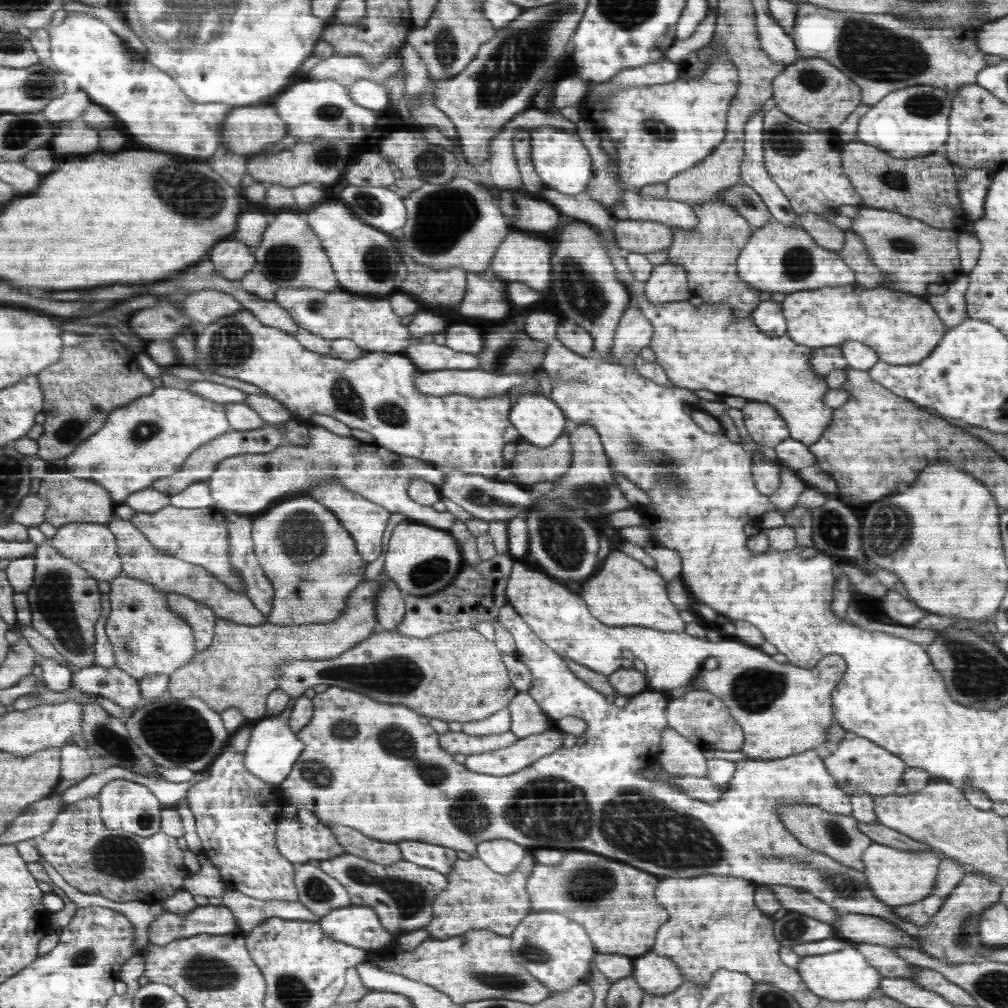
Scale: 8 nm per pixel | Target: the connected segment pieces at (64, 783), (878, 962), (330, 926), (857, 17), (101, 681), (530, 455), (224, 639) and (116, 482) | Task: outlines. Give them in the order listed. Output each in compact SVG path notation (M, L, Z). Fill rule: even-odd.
M68 743L63 748L63 774L56 792L64 794L68 789L85 782L94 775L94 760L90 750Z
M861 943L859 949L884 977L908 978L908 975L914 975L914 965L894 954L891 948L879 944Z
M350 904L334 909L321 916L319 924L330 938L359 949L386 948L386 945L393 944L396 939L381 925L377 912L368 906Z
M798 3L797 22L792 29L799 57L819 57L838 67L849 78L854 78L858 86L862 86L862 94L866 94L866 104L876 104L886 94L898 88L926 85L936 86L948 92L972 85L977 81L978 73L986 68L986 52L978 46L977 28L968 25L943 25L944 28L924 28L922 24L904 22L894 14L862 14L850 11L839 11L818 7L812 3Z
M94 665L73 674L72 687L91 696L106 697L125 709L137 709L143 699L141 680L122 670Z
M571 428L546 448L534 446L526 440L518 440L516 456L508 464L508 480L522 486L536 482L554 482L564 477L573 464Z
M370 581L358 586L351 594L350 600L346 602L346 610L336 621L312 623L312 624L268 624L248 626L234 622L230 619L218 618L217 633L214 642L202 654L194 657L192 664L188 664L178 672L172 673L169 695L178 700L190 698L201 698L205 700L214 710L223 713L229 708L238 708L240 714L244 715L251 723L261 720L268 714L269 694L276 690L281 682L278 671L288 661L297 660L322 660L340 657L348 649L352 649L358 642L365 641L374 631L376 626L377 598L381 592L380 581Z
M158 387L149 396L140 398L129 406L116 410L110 414L106 426L88 437L67 462L67 469L76 478L102 483L114 500L120 504L126 503L132 494L154 487L154 482L160 478L172 477L182 466L188 464L186 460L201 449L205 444L234 430L230 424L229 415L226 414L224 404L211 402L194 394L192 390L175 387Z

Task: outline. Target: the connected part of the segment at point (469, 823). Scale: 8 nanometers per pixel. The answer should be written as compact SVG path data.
M505 605L500 620L514 638L517 647L514 655L532 673L532 688L528 694L555 722L565 716L577 716L586 722L587 728L577 737L573 748L562 746L515 774L489 776L474 773L457 764L452 759L453 755L441 747L440 735L430 726L425 715L410 710L408 706L378 702L369 695L358 694L358 691L329 686L326 691L315 693L312 718L298 731L298 738L305 743L305 749L281 786L286 800L296 809L309 810L324 825L344 824L384 842L421 840L462 850L476 857L481 842L506 839L522 846L608 854L608 858L622 860L664 878L734 876L758 885L790 886L814 894L838 910L840 915L856 913L880 917L914 938L921 936L919 926L902 920L894 906L877 898L864 872L818 850L810 850L781 822L778 811L785 804L808 803L833 814L852 814L851 797L835 786L833 776L815 750L776 760L738 761L737 773L722 797L714 803L700 802L682 789L653 782L641 774L642 770L657 763L662 732L669 726L668 716L664 716L668 713L666 698L661 691L642 691L630 697L624 707L610 704L605 695L580 680L568 668L565 659L530 630L514 606Z

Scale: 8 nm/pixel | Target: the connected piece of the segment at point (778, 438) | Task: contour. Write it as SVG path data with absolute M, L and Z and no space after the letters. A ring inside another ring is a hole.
M748 401L741 412L752 442L775 447L789 437L789 425L775 406Z

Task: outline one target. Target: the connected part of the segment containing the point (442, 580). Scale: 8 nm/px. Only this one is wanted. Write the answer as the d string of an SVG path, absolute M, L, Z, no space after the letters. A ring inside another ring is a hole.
M405 520L392 531L383 570L405 595L425 597L441 592L460 572L460 550L456 540L444 530L425 523Z

